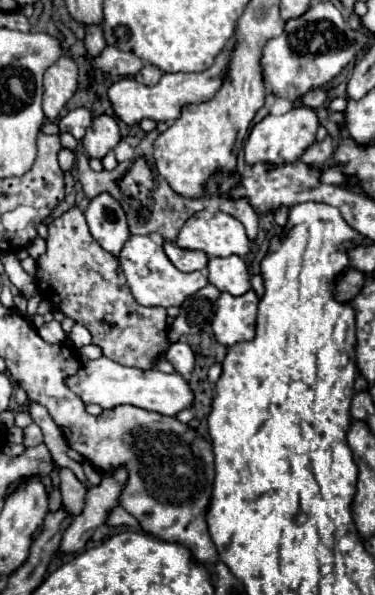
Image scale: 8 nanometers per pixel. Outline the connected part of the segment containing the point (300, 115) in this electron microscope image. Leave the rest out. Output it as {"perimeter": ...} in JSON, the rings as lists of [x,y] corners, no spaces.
{"perimeter":[[[295,106],[287,114],[281,116],[265,116],[259,124],[253,126],[247,144],[245,144],[245,160],[247,164],[255,162],[271,162],[271,164],[283,164],[283,162],[297,162],[303,152],[315,142],[319,120],[315,110],[307,106]]]}

